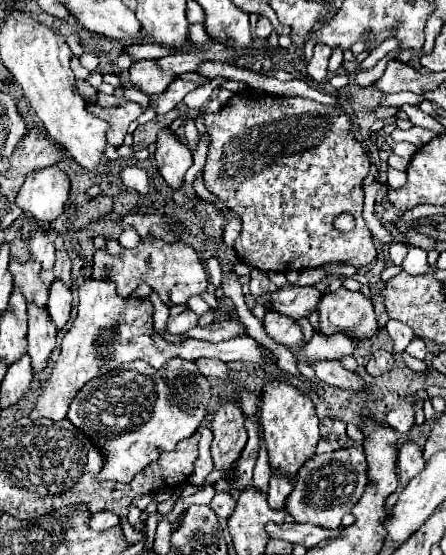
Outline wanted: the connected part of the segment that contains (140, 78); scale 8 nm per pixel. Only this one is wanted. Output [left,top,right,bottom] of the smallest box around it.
[129,59,175,95]

